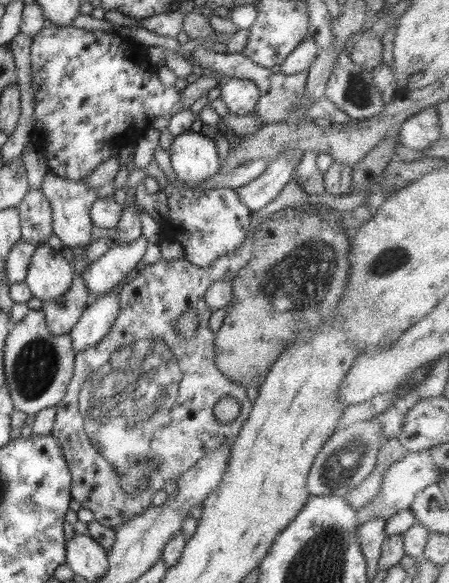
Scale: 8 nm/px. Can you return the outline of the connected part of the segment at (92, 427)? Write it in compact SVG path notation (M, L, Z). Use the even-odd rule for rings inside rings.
M296 181L287 182L270 204L251 214L250 231L240 249L216 260L208 268L200 268L185 259L142 264L117 289L120 312L103 340L75 354L74 374L64 398L56 406L55 423L51 430L51 435L57 438L61 446L72 475L71 497L80 502L83 508L91 510L96 522L116 529L135 516L142 515L144 510L152 508L152 499L158 490L164 488L164 484L176 484L202 455L236 440L253 403L248 399L244 386L224 377L216 367L215 332L209 325L212 310L204 302L205 292L214 281L232 281L247 266L254 254L256 228L262 220L285 208L309 203L309 194ZM188 310L197 313L196 321L199 325L196 334L185 338L177 332L174 324ZM227 396L238 400L241 411L234 422L222 424L214 416L213 410L214 405Z

